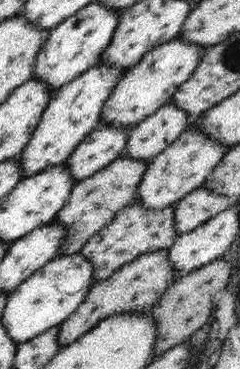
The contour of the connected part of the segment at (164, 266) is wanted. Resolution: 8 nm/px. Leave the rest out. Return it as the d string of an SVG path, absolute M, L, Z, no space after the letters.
M156 249L138 256L128 265L124 264L106 280L94 283L90 292L84 298L84 302L60 325L60 346L66 346L73 340L79 339L88 332L100 320L110 316L112 313L122 311L150 310L160 296L179 276L174 269L174 263L170 261L168 249Z

